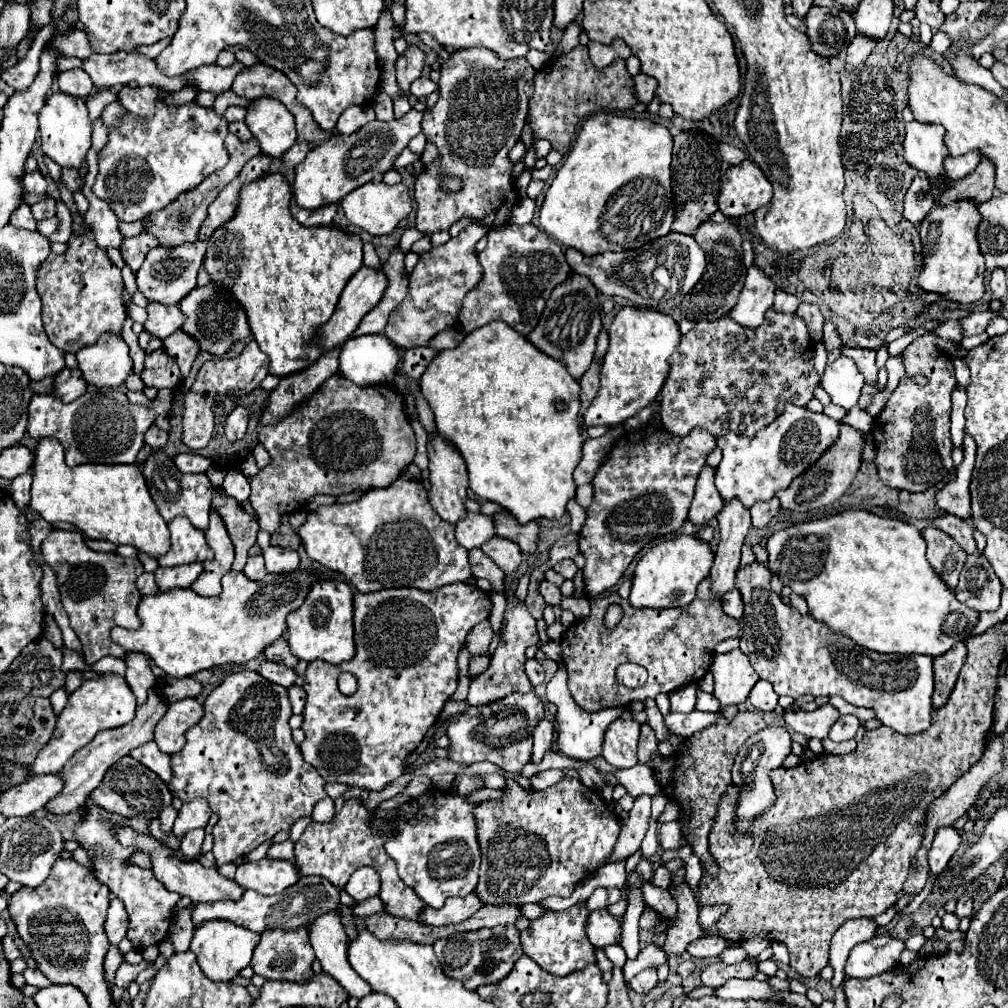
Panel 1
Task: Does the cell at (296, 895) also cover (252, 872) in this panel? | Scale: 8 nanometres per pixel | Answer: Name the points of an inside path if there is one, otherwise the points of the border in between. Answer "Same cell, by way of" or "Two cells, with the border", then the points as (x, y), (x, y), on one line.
Two cells, with the border (245, 890), (254, 890), (256, 893), (260, 893), (260, 895), (265, 896), (278, 895), (278, 893), (283, 893), (288, 887), (295, 885), (301, 876)

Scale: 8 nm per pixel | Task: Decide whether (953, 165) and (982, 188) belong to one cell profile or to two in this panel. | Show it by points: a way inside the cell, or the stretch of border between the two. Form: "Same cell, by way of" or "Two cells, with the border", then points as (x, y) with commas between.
Two cells, with the border (953, 184), (960, 182), (966, 175), (972, 173), (978, 166), (978, 163), (980, 163), (981, 158)

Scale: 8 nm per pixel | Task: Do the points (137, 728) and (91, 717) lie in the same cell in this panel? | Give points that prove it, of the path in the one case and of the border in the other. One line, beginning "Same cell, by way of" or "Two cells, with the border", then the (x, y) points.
Two cells, with the border (56, 774), (74, 756), (76, 751), (83, 749), (90, 741), (93, 741), (100, 731), (115, 729), (130, 723), (135, 717), (137, 706)

